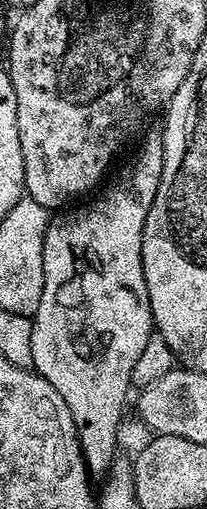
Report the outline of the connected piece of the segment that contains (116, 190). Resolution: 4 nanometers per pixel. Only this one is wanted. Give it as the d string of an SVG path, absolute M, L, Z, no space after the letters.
M154 132L154 134L149 134L149 135L147 135L147 136L146 136L146 138L145 138L145 139L143 139L143 140L142 140L142 142L141 142L141 147L139 147L139 148L138 148L138 150L137 150L137 155L135 155L135 156L134 156L134 158L133 158L133 163L131 163L131 164L130 164L130 166L125 166L125 167L123 167L123 168L122 168L122 170L121 170L121 171L119 171L119 172L118 172L118 174L117 174L117 175L115 175L115 176L114 176L114 178L113 178L113 183L111 183L111 184L110 184L110 186L109 186L109 187L107 187L107 188L106 188L106 190L105 190L105 191L103 191L103 192L102 192L102 194L101 194L101 195L99 195L99 196L98 196L98 198L97 198L97 199L95 199L95 200L94 200L94 202L93 202L93 203L91 203L91 204L90 204L90 206L77 206L77 207L75 207L75 208L74 208L74 210L69 210L69 209L66 209L66 210L65 210L65 211L64 211L64 212L61 212L61 213L65 213L65 212L66 212L66 214L61 214L61 215L59 215L59 216L58 216L58 218L57 218L57 215L56 215L56 217L54 217L54 218L53 218L53 219L52 219L52 221L50 221L50 223L49 223L49 227L48 227L48 228L47 228L47 230L46 230L46 239L45 239L45 240L43 240L43 276L44 276L44 277L45 277L45 279L44 279L44 280L43 280L43 292L42 292L42 300L41 300L41 303L40 303L40 304L39 304L39 306L38 306L38 310L37 310L37 312L36 312L36 314L34 314L34 315L33 315L33 316L32 316L32 318L31 318L31 321L32 321L32 324L33 324L33 327L32 327L32 328L31 328L31 360L32 360L32 361L33 361L33 364L32 364L32 369L34 369L34 370L36 370L36 371L37 371L37 373L38 373L38 374L41 374L41 375L42 375L42 376L44 376L44 377L45 377L45 379L46 379L46 380L47 380L47 384L51 384L51 388L55 388L55 392L59 392L59 396L63 396L63 404L67 404L67 408L68 408L68 409L69 409L69 411L70 411L70 412L71 412L71 420L75 420L75 428L76 428L76 429L77 429L77 439L79 439L79 441L81 441L81 454L82 454L82 456L84 456L84 458L85 458L85 465L86 465L86 466L88 466L88 467L89 467L89 473L90 473L90 475L93 475L93 476L97 476L97 474L102 474L102 476L105 476L105 475L108 475L108 474L109 474L109 473L110 473L110 471L112 471L112 468L113 468L113 464L114 464L114 461L115 461L115 459L116 459L116 458L117 458L117 457L118 457L118 454L119 454L119 451L117 451L117 433L119 433L119 432L120 432L120 430L121 430L121 417L123 417L123 416L124 416L124 414L125 414L125 401L127 401L127 400L128 400L128 398L129 398L129 385L131 385L131 384L132 384L132 382L133 382L133 373L135 373L135 372L136 372L136 370L137 370L137 365L139 365L139 364L140 364L140 362L141 362L141 357L143 357L143 356L144 356L144 354L145 354L145 349L147 349L147 348L148 348L148 346L149 346L149 337L151 337L151 336L152 336L152 337L154 337L154 334L155 334L155 327L154 327L154 324L153 324L153 313L152 313L152 312L151 312L151 300L150 300L150 299L149 299L149 297L148 297L148 296L147 296L147 280L146 280L146 279L145 279L145 277L144 277L144 276L143 276L143 224L147 224L147 212L151 212L151 204L152 204L152 203L153 203L153 201L154 201L154 200L155 200L155 192L159 192L159 180L160 180L160 179L161 179L161 173L162 173L162 172L163 172L163 140L162 140L162 139L161 139L161 135L160 135L160 133L157 133L157 132Z

